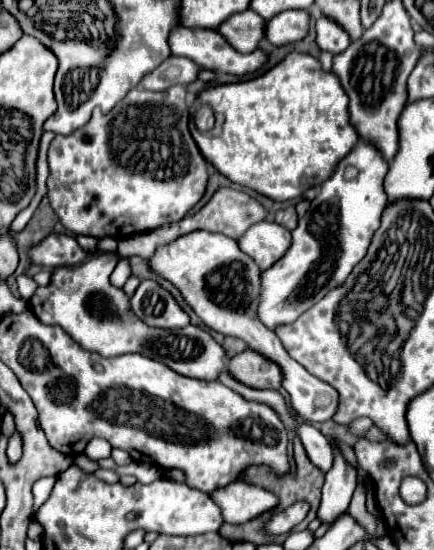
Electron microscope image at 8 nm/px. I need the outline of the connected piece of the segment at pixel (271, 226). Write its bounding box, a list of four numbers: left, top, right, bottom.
[238,220,292,270]

